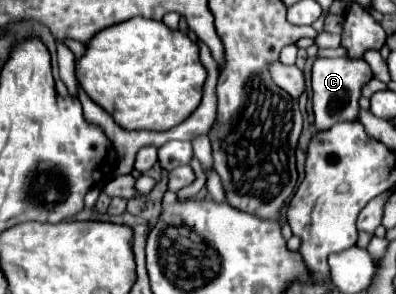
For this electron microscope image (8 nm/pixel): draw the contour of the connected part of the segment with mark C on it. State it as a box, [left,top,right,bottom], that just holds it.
[311,58,373,130]

